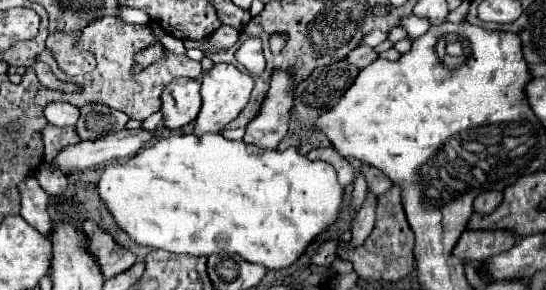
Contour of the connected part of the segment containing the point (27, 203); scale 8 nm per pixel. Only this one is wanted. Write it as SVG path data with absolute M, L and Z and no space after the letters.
M29 174L23 182L19 182L19 194L21 194L21 216L41 234L51 234L53 222L47 214L49 206L49 194L39 186L37 178Z

